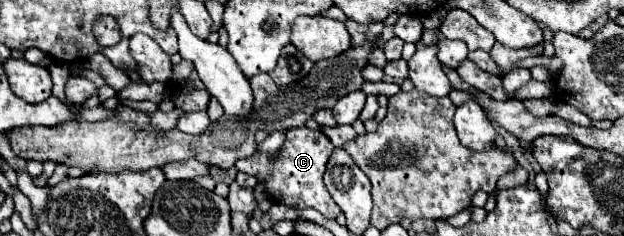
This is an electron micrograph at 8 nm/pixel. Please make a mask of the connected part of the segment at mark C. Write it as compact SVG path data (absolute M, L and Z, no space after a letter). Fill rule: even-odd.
M320 126L320 132L318 130L310 130L310 128L294 128L294 130L288 130L286 132L286 140L284 140L284 146L282 146L282 152L278 154L278 158L272 162L270 154L252 154L248 158L242 158L238 160L234 166L240 170L240 172L246 172L246 174L252 174L256 176L258 180L266 182L268 186L268 194L272 196L274 202L280 202L280 204L286 204L290 208L314 208L318 212L322 212L326 218L336 218L340 214L340 208L338 204L330 198L324 182L322 182L322 176L324 176L324 170L326 170L326 162L334 150L334 146L344 146L346 142L354 140L356 138L356 132L352 126Z

